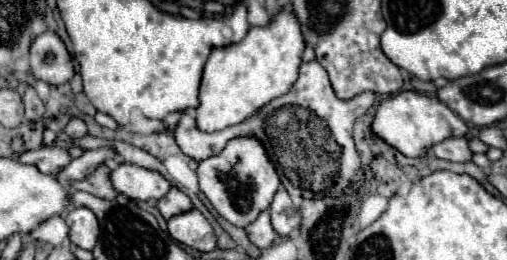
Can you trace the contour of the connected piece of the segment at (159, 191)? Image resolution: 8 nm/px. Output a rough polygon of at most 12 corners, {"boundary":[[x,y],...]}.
{"boundary":[[119,164],[109,180],[119,194],[159,200],[171,184],[159,172]]}

